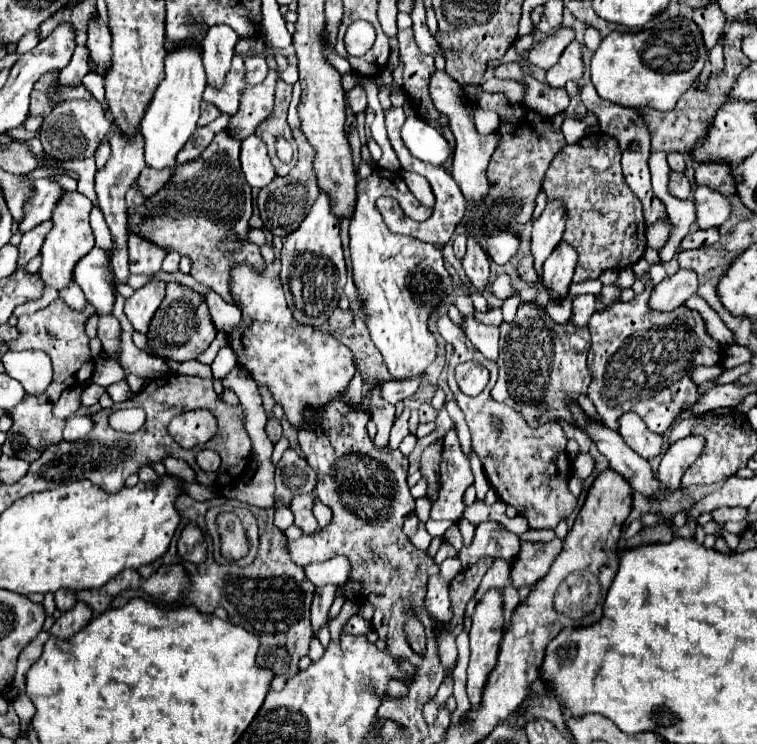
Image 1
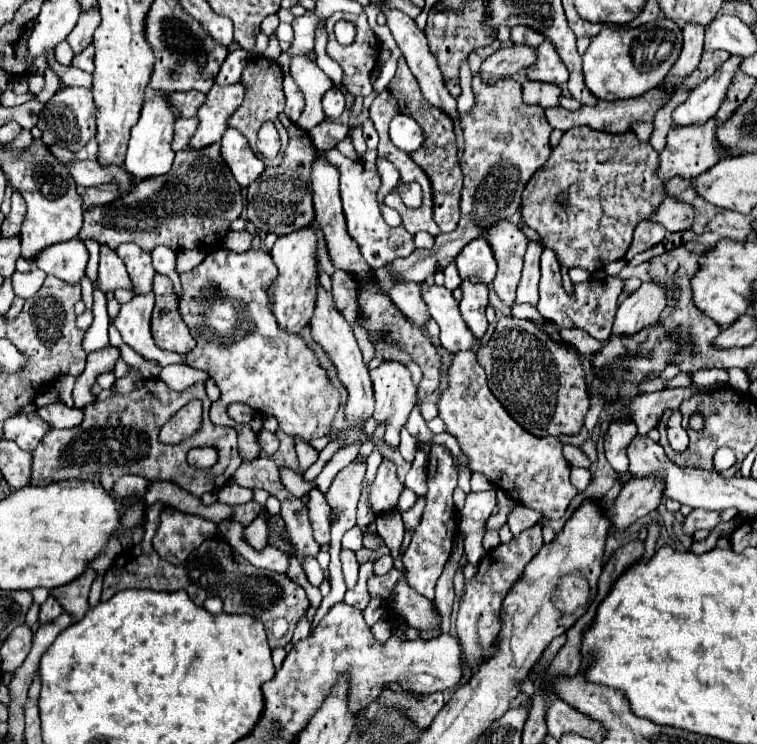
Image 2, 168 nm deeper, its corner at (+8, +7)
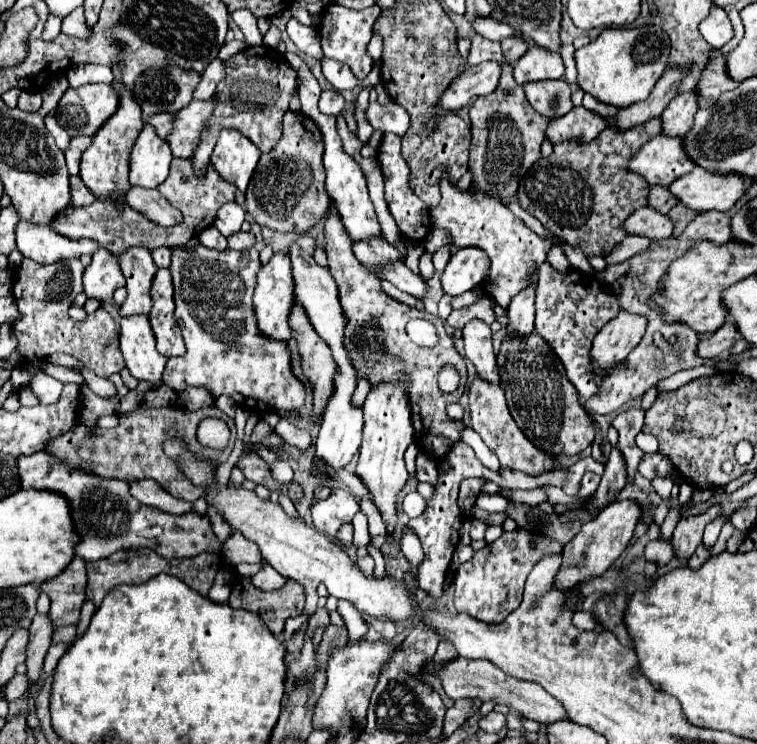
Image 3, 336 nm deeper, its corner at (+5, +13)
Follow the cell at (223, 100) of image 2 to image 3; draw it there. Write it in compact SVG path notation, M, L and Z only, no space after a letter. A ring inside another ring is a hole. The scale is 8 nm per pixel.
M215 95L207 101L193 99L187 107L177 111L175 129L169 135L169 145L175 157L191 157L195 153L195 143L199 143L199 131L203 131L203 123L215 111Z

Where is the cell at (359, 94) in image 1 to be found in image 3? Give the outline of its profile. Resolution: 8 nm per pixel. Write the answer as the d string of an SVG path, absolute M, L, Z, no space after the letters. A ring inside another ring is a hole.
M329 89L329 91L321 93L321 99L319 99L319 111L321 113L339 115L339 113L343 113L343 109L345 109L345 99L339 91Z

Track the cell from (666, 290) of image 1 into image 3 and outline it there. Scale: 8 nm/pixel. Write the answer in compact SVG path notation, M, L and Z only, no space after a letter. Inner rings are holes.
M619 311L619 315L611 319L593 341L591 349L593 365L599 365L605 371L609 371L615 363L625 361L627 355L639 345L645 327L647 319L643 319L643 315Z

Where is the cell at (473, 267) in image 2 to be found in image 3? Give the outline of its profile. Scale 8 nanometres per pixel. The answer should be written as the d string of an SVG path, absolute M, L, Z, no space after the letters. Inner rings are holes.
M463 247L455 251L443 271L443 291L449 295L461 295L481 283L489 271L487 253L479 247Z

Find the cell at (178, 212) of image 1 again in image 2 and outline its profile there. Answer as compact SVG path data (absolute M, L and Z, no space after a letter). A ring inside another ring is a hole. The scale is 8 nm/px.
M218 143L208 145L208 149L198 149L196 153L184 149L176 153L172 173L152 177L152 181L140 181L128 197L88 209L78 239L94 239L110 249L122 243L136 243L148 253L156 245L166 245L174 251L208 247L216 241L220 243L228 233L230 221L240 217L244 207L240 191L240 185L232 181L232 173L228 173L228 167L220 161Z

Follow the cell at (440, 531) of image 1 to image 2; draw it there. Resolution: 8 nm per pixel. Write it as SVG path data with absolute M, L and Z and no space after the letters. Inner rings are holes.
M386 546L372 551L362 547L360 550L356 552L356 557L358 563L361 565L369 560L375 561L384 555L388 555L388 553L389 549Z

